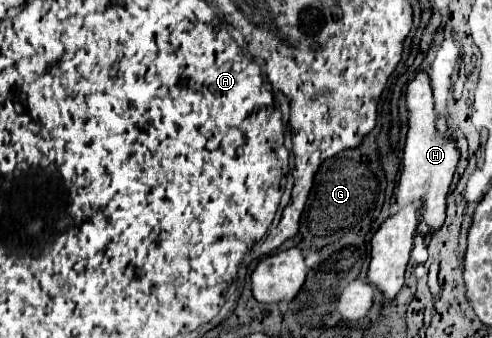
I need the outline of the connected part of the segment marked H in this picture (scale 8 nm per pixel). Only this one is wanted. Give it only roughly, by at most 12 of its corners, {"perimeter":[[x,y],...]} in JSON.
{"perimeter":[[425,69],[407,85],[395,203],[367,281],[391,303],[421,223],[445,223],[459,163]]}

